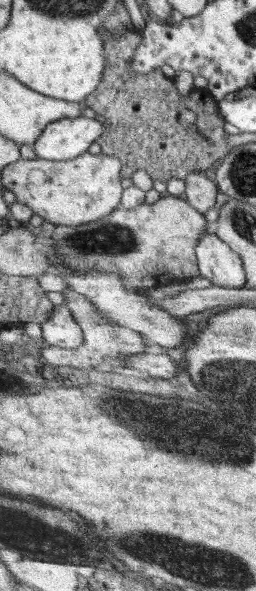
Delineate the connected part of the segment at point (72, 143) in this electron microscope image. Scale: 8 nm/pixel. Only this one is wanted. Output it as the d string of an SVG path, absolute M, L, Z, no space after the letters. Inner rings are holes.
M64 118L48 124L33 149L38 158L68 161L86 153L105 131L96 118Z

